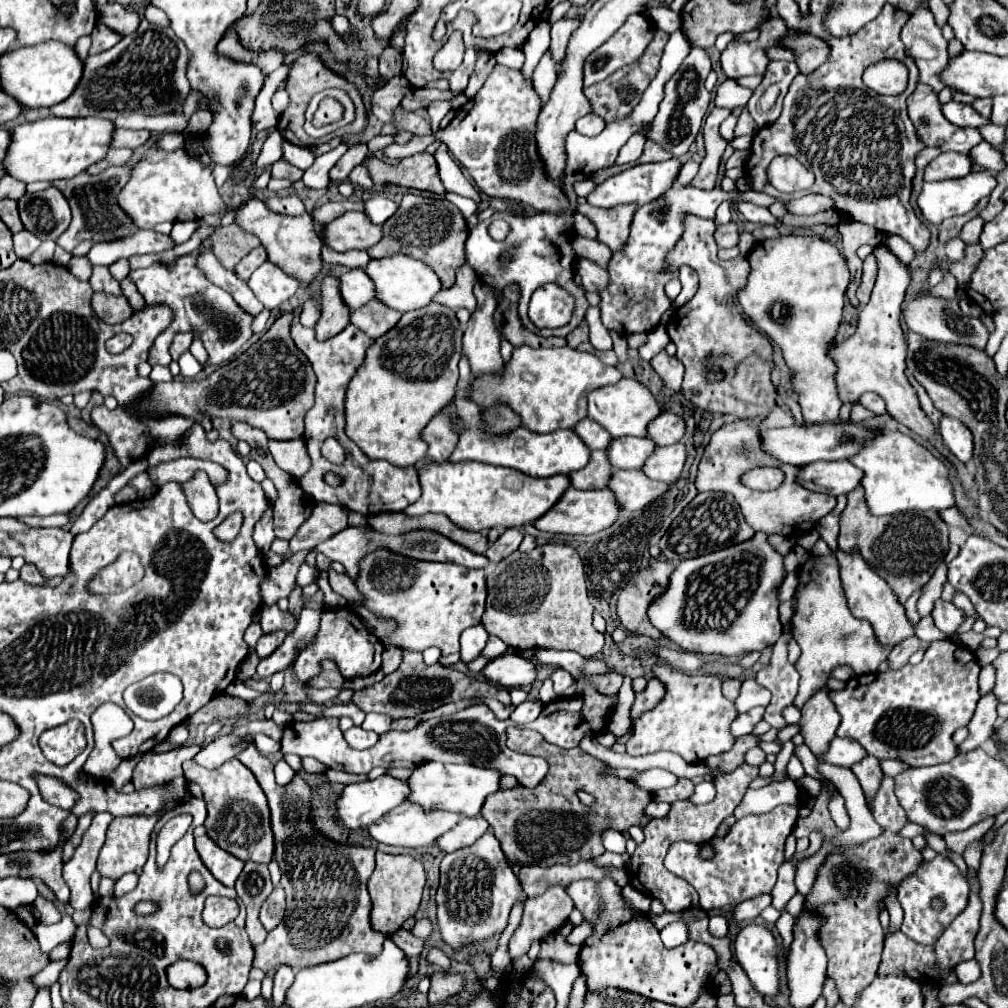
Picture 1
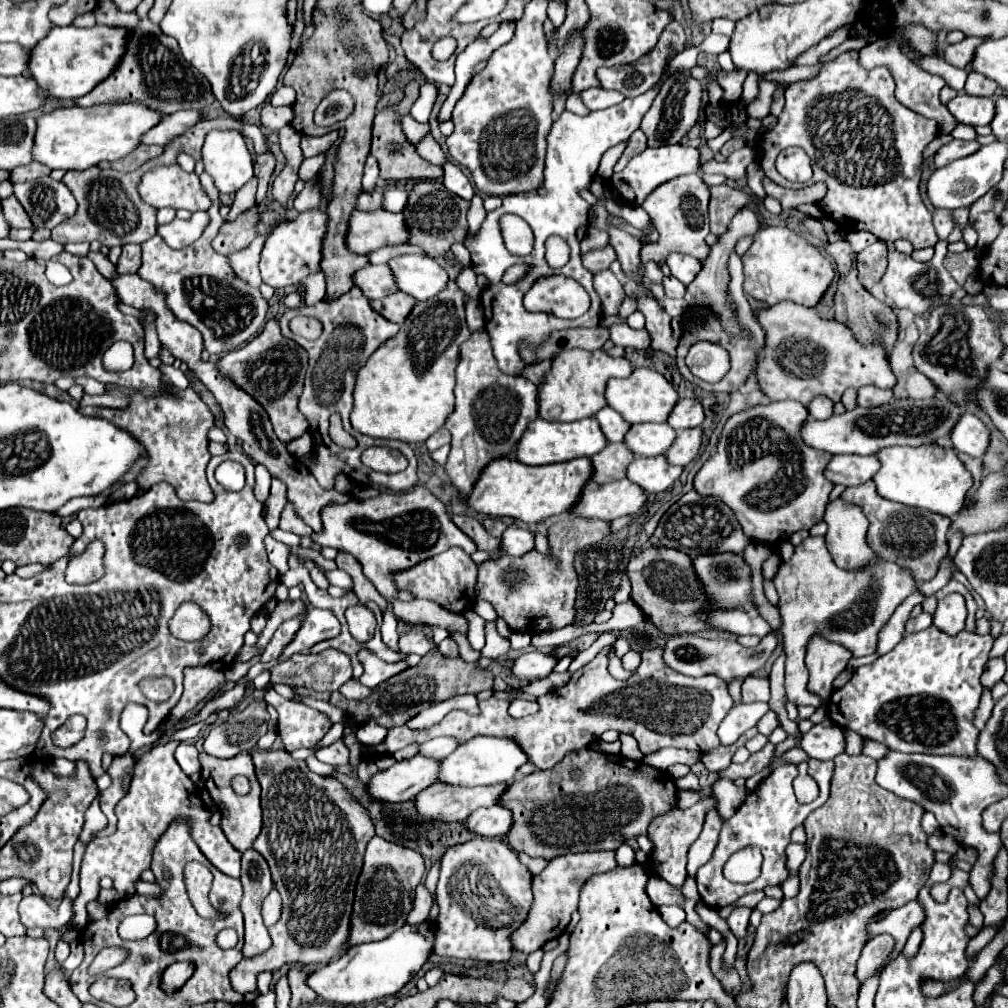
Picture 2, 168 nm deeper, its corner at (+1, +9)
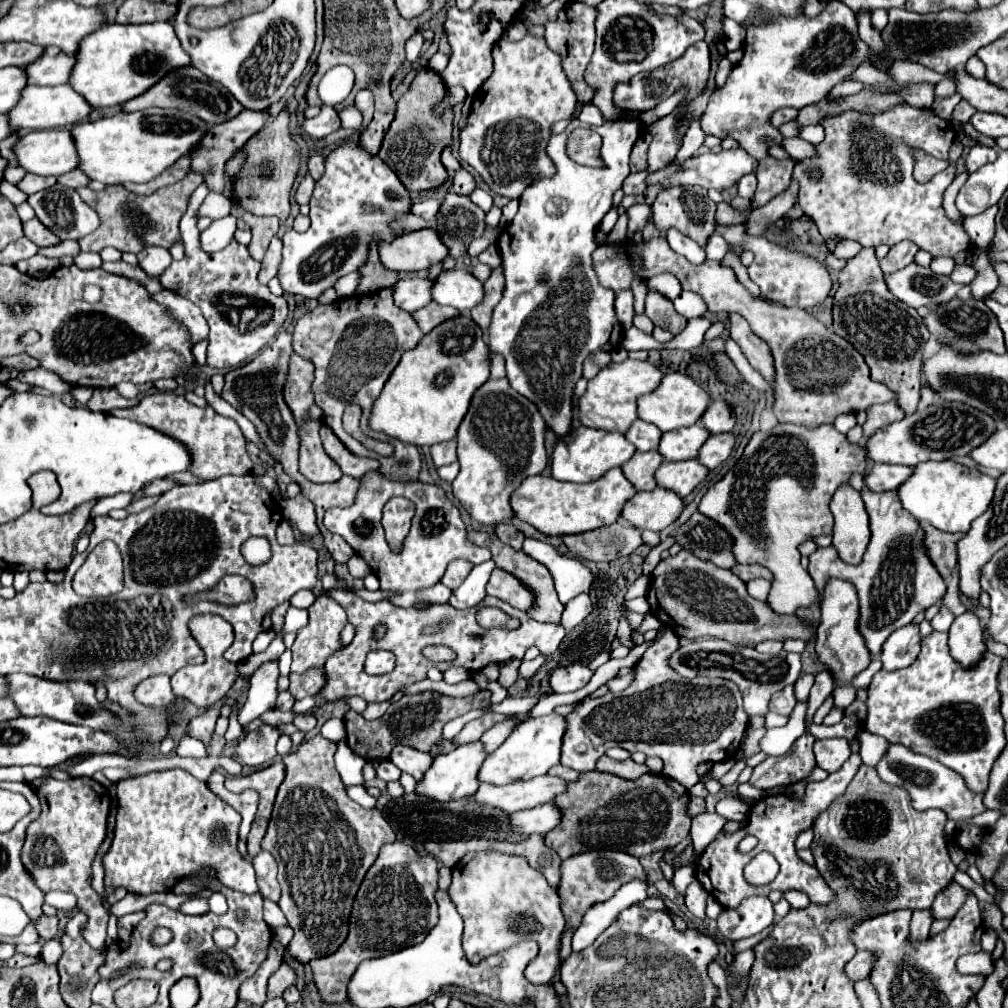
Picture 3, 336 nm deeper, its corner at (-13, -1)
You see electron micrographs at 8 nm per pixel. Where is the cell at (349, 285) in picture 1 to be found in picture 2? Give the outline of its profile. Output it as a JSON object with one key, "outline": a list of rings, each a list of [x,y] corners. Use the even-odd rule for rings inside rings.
{"outline":[[[368,264],[366,268],[358,270],[354,274],[354,284],[362,288],[362,292],[372,300],[380,300],[388,294],[398,292],[398,286],[394,286],[394,274],[386,264],[384,266]]]}

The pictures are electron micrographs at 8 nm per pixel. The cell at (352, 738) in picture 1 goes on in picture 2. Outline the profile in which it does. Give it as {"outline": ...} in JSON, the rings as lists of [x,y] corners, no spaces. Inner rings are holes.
{"outline":[[[366,722],[364,726],[360,726],[358,728],[358,732],[356,732],[356,736],[358,736],[358,740],[362,742],[362,744],[366,744],[366,746],[378,746],[378,744],[382,744],[382,740],[386,738],[386,728],[382,728],[382,726],[378,726],[376,722]]]}

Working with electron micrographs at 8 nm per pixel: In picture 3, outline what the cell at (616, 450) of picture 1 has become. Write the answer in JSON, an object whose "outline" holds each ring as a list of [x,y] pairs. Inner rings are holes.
{"outline":[[[698,424],[664,432],[658,444],[658,452],[662,454],[664,460],[668,462],[678,462],[678,460],[690,460],[696,458],[700,446],[706,442],[710,432]]]}

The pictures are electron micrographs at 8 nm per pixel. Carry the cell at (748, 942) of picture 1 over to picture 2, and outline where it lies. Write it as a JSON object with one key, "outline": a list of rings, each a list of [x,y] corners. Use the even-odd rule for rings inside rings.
{"outline":[[[746,906],[734,908],[730,912],[730,916],[726,918],[726,922],[728,922],[728,926],[736,938],[744,938],[746,928],[748,928],[748,908]]]}

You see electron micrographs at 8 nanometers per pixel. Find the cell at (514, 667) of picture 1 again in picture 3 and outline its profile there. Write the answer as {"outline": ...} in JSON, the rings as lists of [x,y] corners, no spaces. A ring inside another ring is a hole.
{"outline":[[[584,664],[572,666],[558,666],[550,674],[550,688],[552,692],[574,692],[592,678],[592,672]]]}

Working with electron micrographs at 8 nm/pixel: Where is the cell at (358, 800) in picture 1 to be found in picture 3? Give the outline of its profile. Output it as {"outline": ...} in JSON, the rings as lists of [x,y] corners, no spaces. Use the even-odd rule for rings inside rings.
{"outline":[[[472,742],[468,746],[460,746],[448,754],[438,756],[432,766],[426,770],[422,780],[416,782],[416,796],[426,798],[426,800],[436,800],[436,802],[450,802],[458,800],[464,796],[472,796],[476,788],[480,786],[476,782],[476,770],[480,768],[480,762],[484,762],[486,754],[482,750],[480,742]]]}

